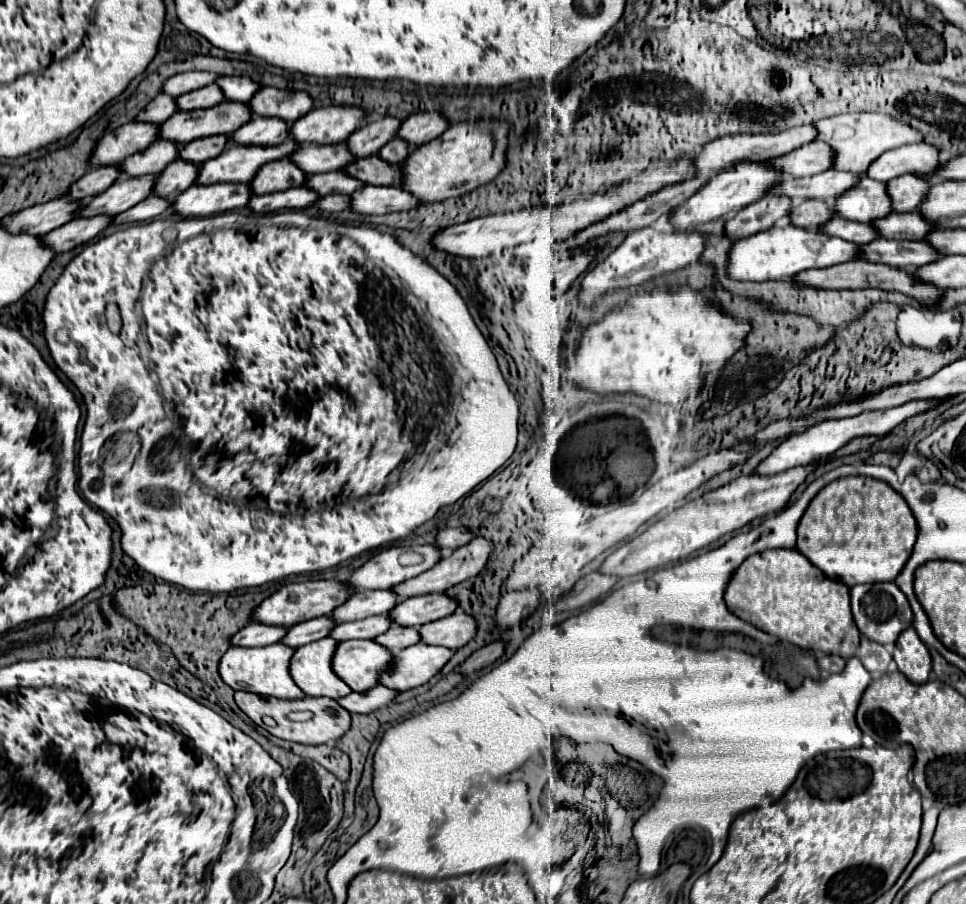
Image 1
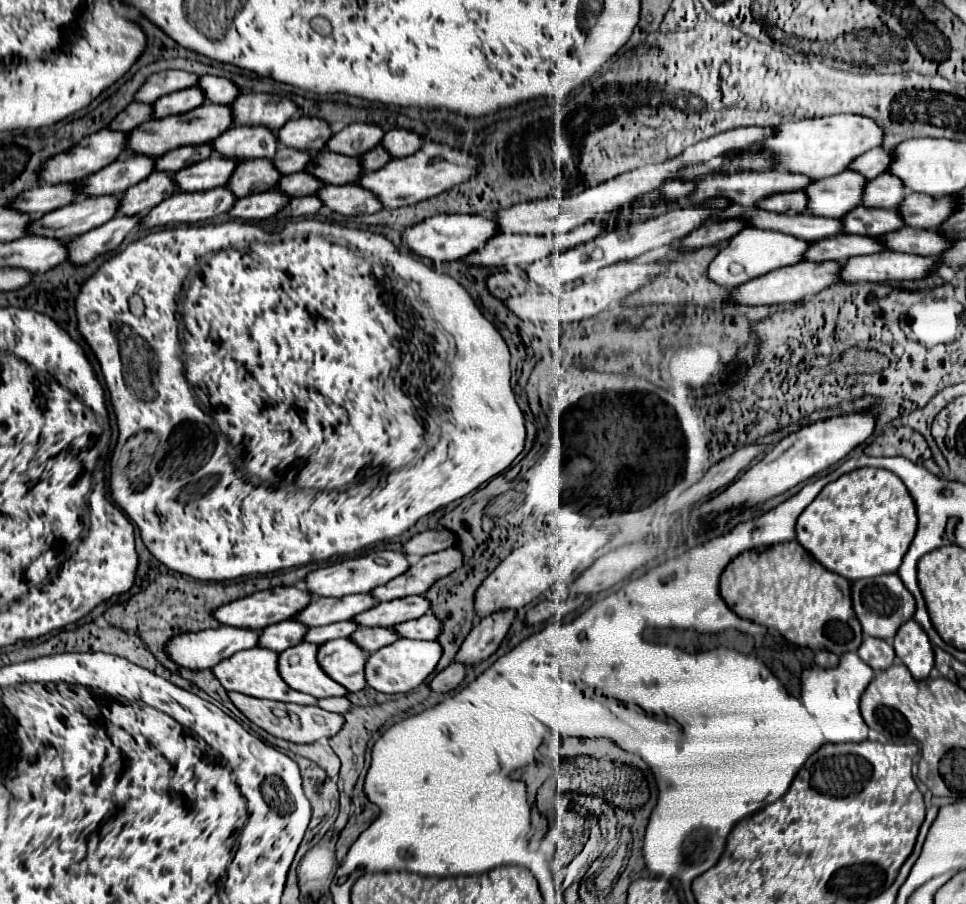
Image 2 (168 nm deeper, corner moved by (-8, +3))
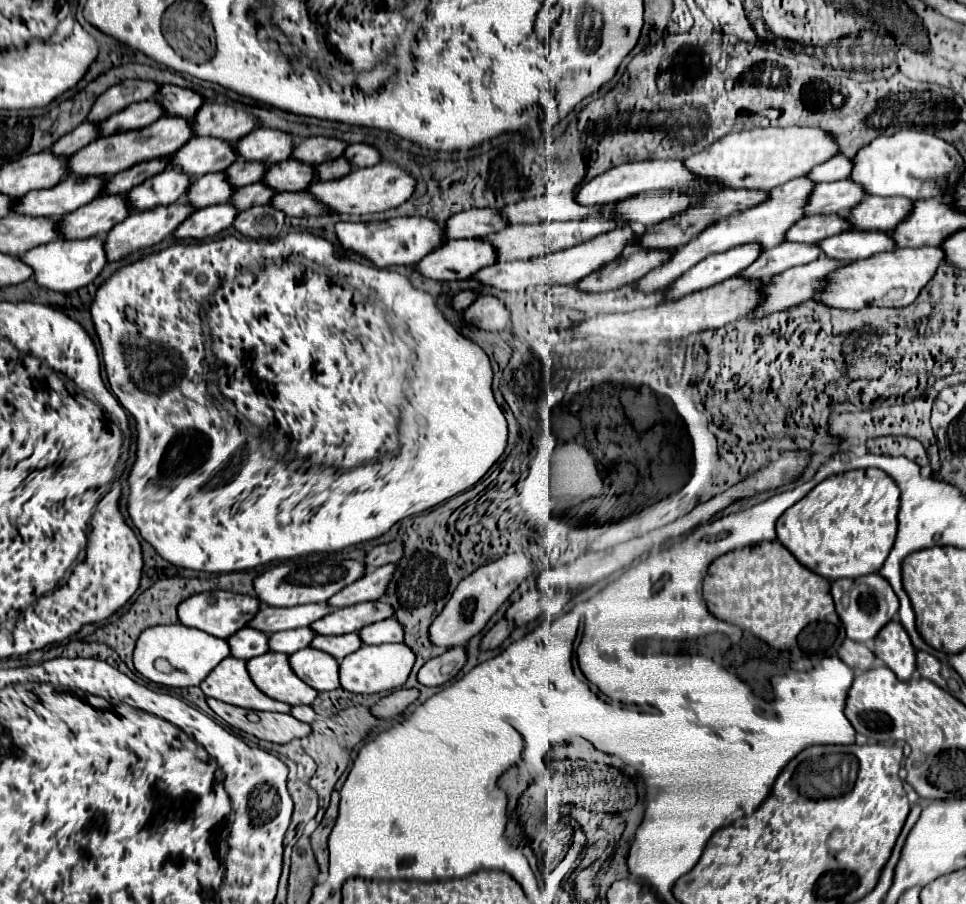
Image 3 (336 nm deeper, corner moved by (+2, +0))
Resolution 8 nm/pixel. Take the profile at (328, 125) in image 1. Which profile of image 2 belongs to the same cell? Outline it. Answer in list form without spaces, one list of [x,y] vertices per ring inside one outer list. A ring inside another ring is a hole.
[[[292,117],[282,127],[282,131],[278,131],[280,143],[310,153],[326,151],[330,137],[332,137],[330,123],[318,117],[298,117],[298,119]]]

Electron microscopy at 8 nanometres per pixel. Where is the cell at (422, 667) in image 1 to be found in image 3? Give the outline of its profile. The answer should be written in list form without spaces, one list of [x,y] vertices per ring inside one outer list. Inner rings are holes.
[[[380,644],[380,646],[360,646],[356,652],[348,654],[340,662],[340,686],[356,694],[390,692],[400,688],[414,666],[414,652],[406,644]]]

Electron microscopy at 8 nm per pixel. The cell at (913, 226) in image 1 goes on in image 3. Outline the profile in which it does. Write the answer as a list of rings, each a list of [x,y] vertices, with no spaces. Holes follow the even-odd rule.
[[[838,214],[836,216],[804,216],[792,228],[788,228],[788,232],[784,234],[784,240],[812,244],[844,230],[852,230],[852,226]]]

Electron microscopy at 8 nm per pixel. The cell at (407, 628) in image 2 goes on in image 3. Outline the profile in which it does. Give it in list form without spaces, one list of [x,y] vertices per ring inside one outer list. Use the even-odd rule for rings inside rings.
[[[394,618],[374,622],[358,632],[362,644],[386,644],[386,642],[402,642],[404,630],[396,624]]]

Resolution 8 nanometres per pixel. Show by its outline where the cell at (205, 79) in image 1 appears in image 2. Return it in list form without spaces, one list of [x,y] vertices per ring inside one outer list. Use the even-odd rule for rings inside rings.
[[[160,71],[160,73],[154,73],[142,85],[142,89],[136,93],[136,101],[154,103],[164,95],[188,89],[192,85],[198,85],[198,79],[200,77],[196,73],[190,73],[190,71]]]

